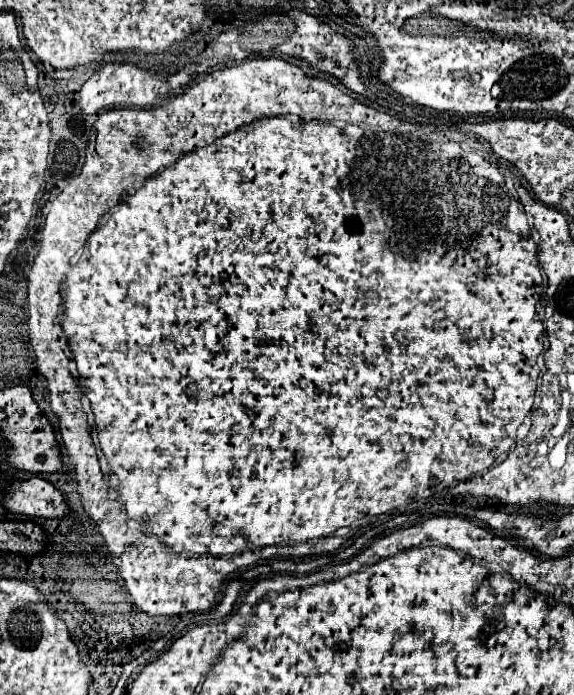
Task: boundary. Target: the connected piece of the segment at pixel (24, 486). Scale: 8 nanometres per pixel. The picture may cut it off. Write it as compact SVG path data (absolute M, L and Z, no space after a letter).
M31 477L27 481L11 481L11 489L3 505L13 513L31 517L63 519L69 515L65 495L41 477Z

